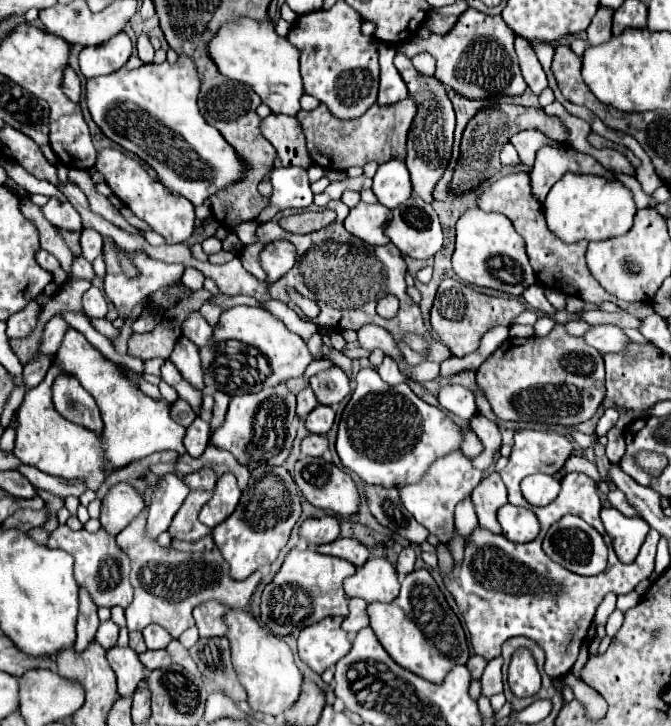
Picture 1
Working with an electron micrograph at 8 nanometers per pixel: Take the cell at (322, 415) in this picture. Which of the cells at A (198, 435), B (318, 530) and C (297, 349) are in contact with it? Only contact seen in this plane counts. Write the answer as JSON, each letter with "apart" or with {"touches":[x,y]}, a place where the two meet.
{"A":"apart","B":"apart","C":"apart"}

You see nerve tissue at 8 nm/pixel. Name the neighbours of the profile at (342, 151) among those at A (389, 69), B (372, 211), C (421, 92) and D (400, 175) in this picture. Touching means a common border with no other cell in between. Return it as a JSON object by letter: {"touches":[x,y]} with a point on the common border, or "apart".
{"A":{"touches":[391,105]},"B":"apart","C":{"touches":[410,125]},"D":{"touches":[391,159]}}

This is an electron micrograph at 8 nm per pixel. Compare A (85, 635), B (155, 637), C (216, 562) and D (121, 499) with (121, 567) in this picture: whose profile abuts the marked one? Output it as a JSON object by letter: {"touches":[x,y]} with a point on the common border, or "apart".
{"A":{"touches":[89,595]},"B":"apart","C":{"touches":[130,569]},"D":{"touches":[108,531]}}

